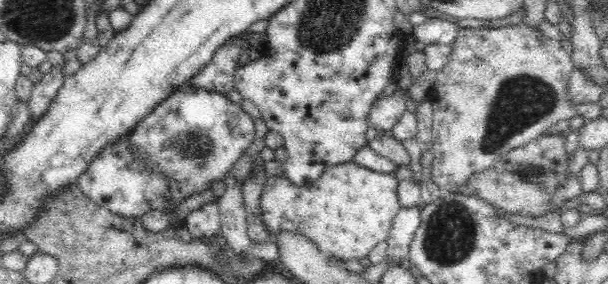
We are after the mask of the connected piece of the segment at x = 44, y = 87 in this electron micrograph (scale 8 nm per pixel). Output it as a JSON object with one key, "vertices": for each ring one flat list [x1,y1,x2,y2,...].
{"vertices":[[61,64,53,65,48,73,44,73,41,80,34,84,30,98,28,99,28,108,30,111,31,122,28,128,49,109,49,104,53,101,53,97,57,95,57,91,65,81,65,76,61,72]]}

